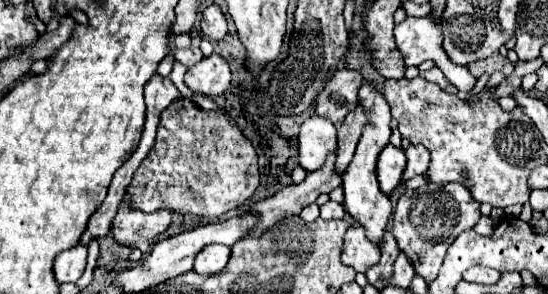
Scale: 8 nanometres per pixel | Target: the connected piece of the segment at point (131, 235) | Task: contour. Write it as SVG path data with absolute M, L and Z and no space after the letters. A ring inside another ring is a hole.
M125 200L119 206L119 212L111 224L111 232L117 242L125 246L135 246L141 252L147 252L147 244L153 242L155 236L163 234L171 224L169 210L157 210L151 214L143 214L131 208Z

